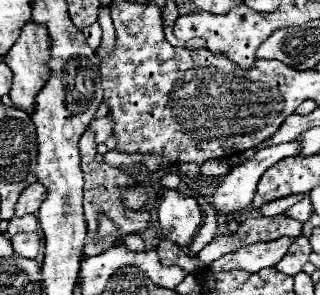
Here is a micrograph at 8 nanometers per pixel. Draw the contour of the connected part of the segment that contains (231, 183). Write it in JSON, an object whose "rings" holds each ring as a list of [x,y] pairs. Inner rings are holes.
{"rings":[[[297,141],[261,149],[261,151],[257,151],[255,157],[233,167],[225,177],[221,177],[215,183],[213,205],[215,205],[217,213],[229,215],[233,211],[249,207],[261,175],[269,167],[273,167],[277,161],[291,157],[291,155],[297,155]]]}

